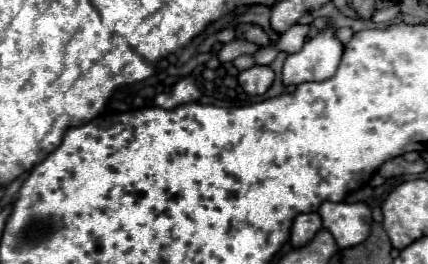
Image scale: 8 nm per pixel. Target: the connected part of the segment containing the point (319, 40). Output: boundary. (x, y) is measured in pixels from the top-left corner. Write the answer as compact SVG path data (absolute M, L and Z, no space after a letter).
M317 17L313 25L319 33L305 41L303 49L289 55L283 65L283 83L299 85L305 81L325 81L335 75L343 45L335 35L335 27L327 17Z

